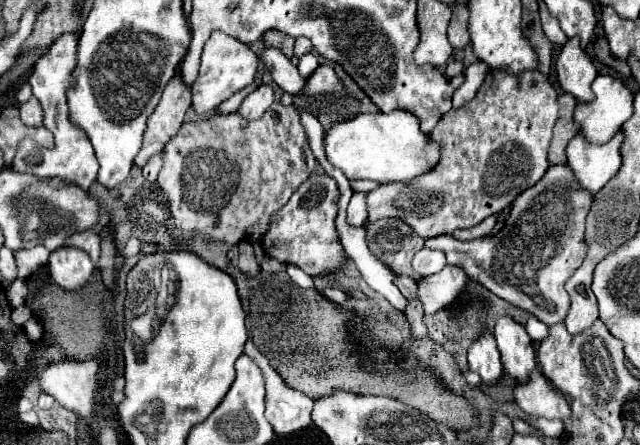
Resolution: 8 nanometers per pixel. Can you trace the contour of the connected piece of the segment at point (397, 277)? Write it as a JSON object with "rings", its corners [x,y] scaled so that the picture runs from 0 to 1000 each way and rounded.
{"rings":[[[616,611],[616,638],[622,643],[622,652],[625,652],[638,674],[644,674],[644,670],[653,665],[653,634],[650,634],[647,625],[641,625],[641,620],[634,620],[634,616],[619,616],[619,611]]]}

